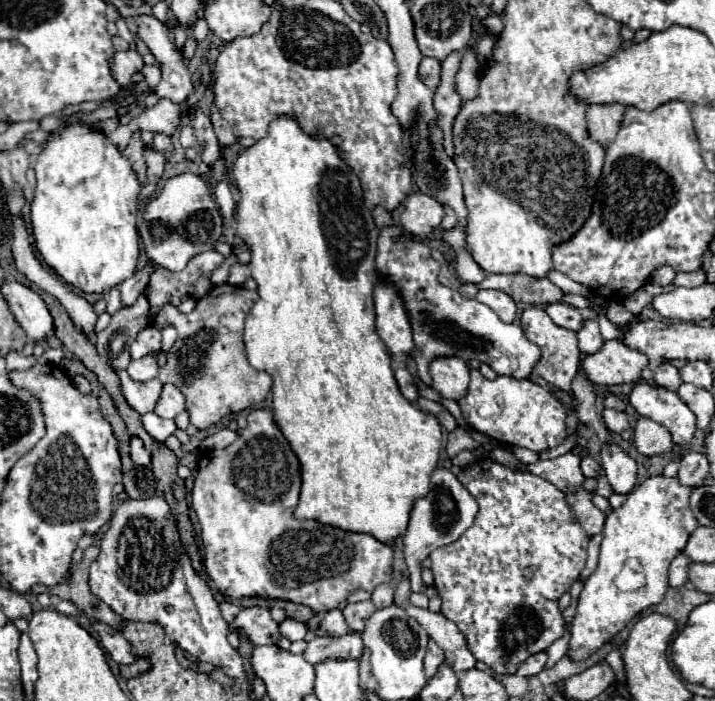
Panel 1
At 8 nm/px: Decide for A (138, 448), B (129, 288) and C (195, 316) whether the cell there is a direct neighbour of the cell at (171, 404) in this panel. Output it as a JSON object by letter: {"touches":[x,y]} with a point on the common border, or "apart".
{"A":"apart","B":"apart","C":{"touches":[179,389]}}

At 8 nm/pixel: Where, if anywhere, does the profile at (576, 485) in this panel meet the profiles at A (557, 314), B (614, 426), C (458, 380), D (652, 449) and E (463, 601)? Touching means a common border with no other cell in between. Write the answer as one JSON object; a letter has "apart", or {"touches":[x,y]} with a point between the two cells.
{"A":"apart","B":"apart","C":"apart","D":"apart","E":{"touches":[563,497]}}

